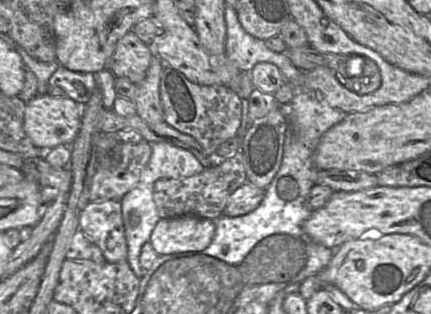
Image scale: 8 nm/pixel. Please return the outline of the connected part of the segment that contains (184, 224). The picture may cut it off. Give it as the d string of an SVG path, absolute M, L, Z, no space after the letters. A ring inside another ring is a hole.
M197 216L160 219L149 242L158 256L200 252L211 244L215 229L216 221Z

